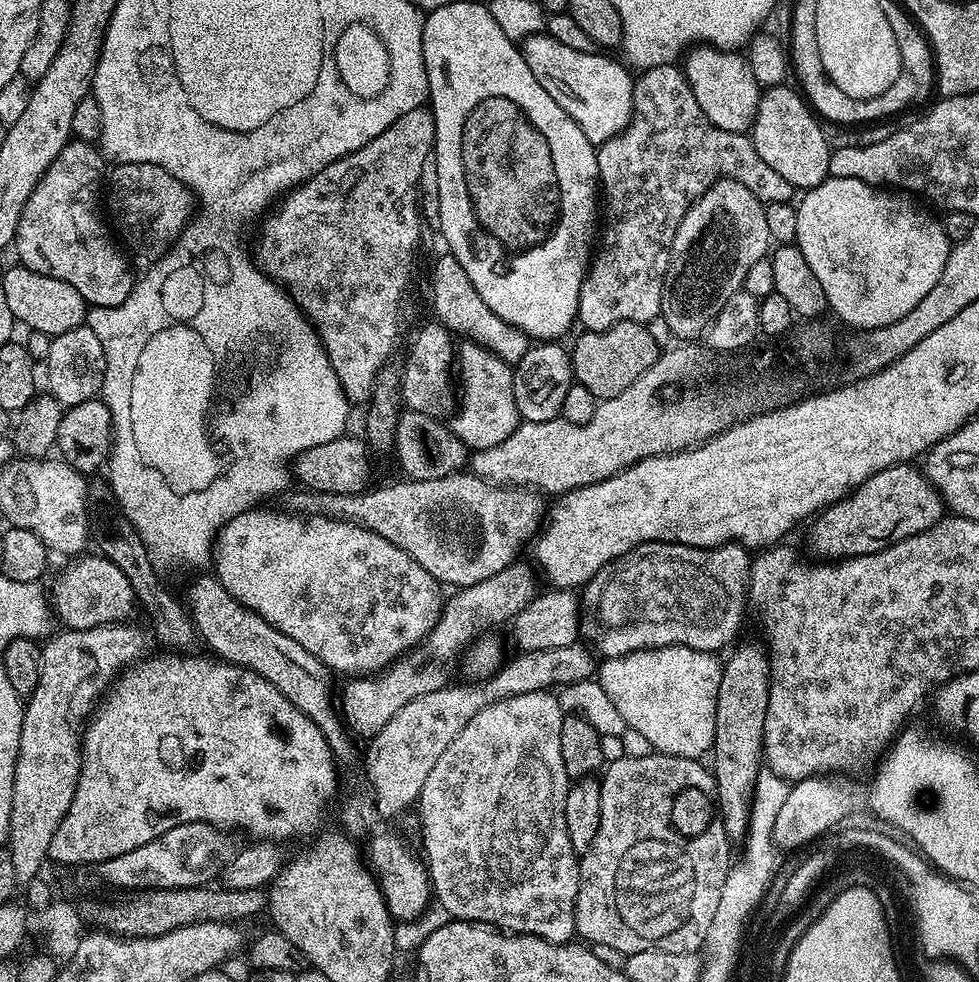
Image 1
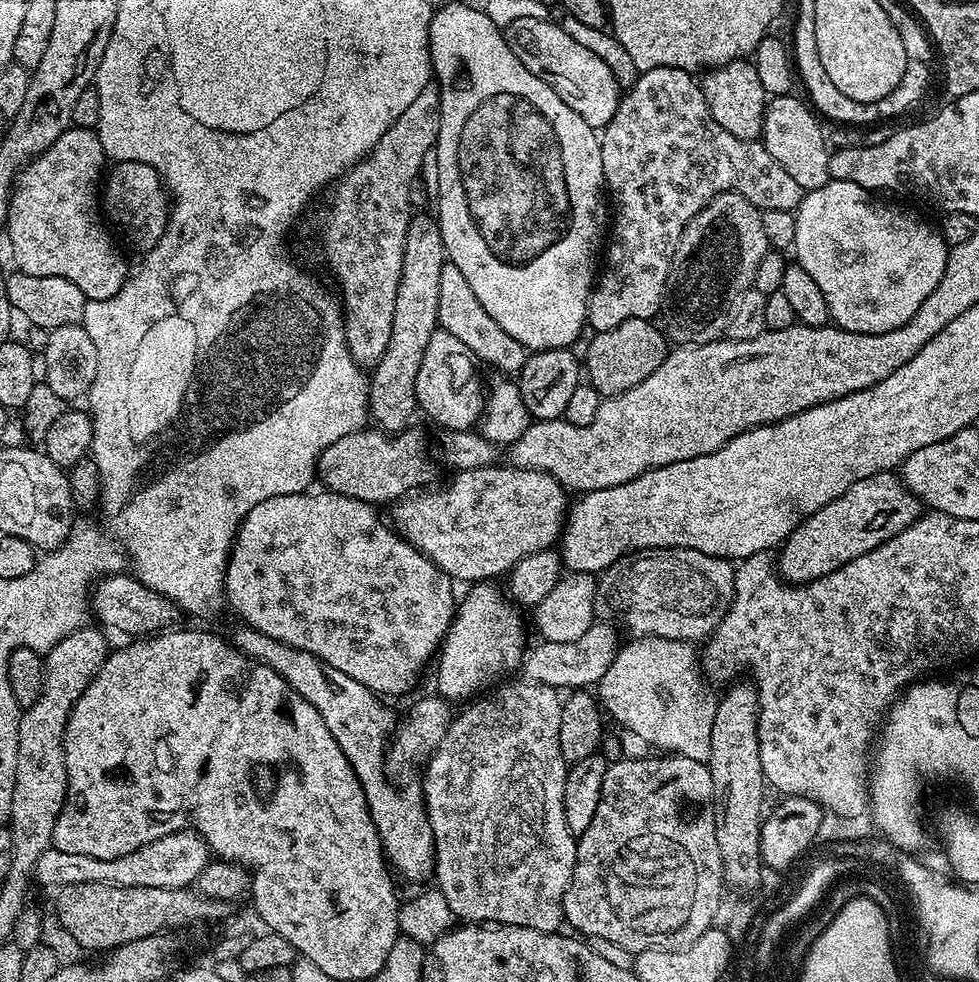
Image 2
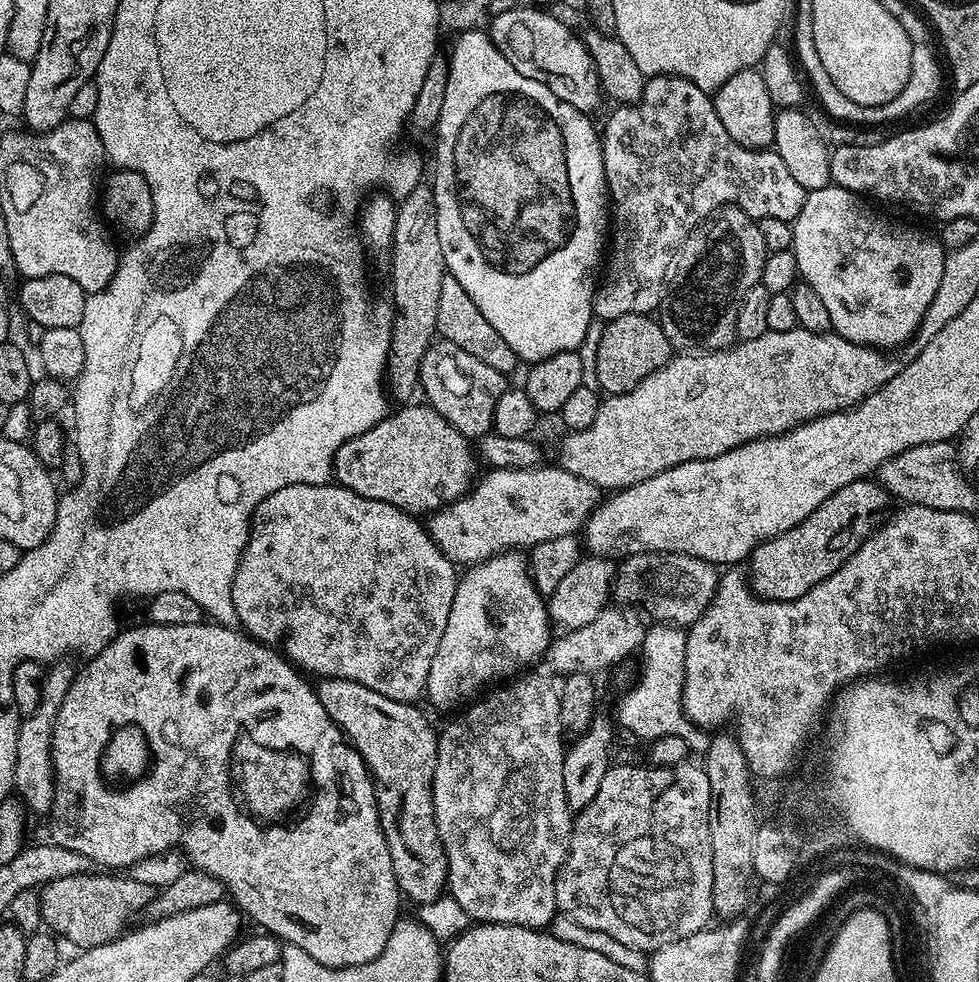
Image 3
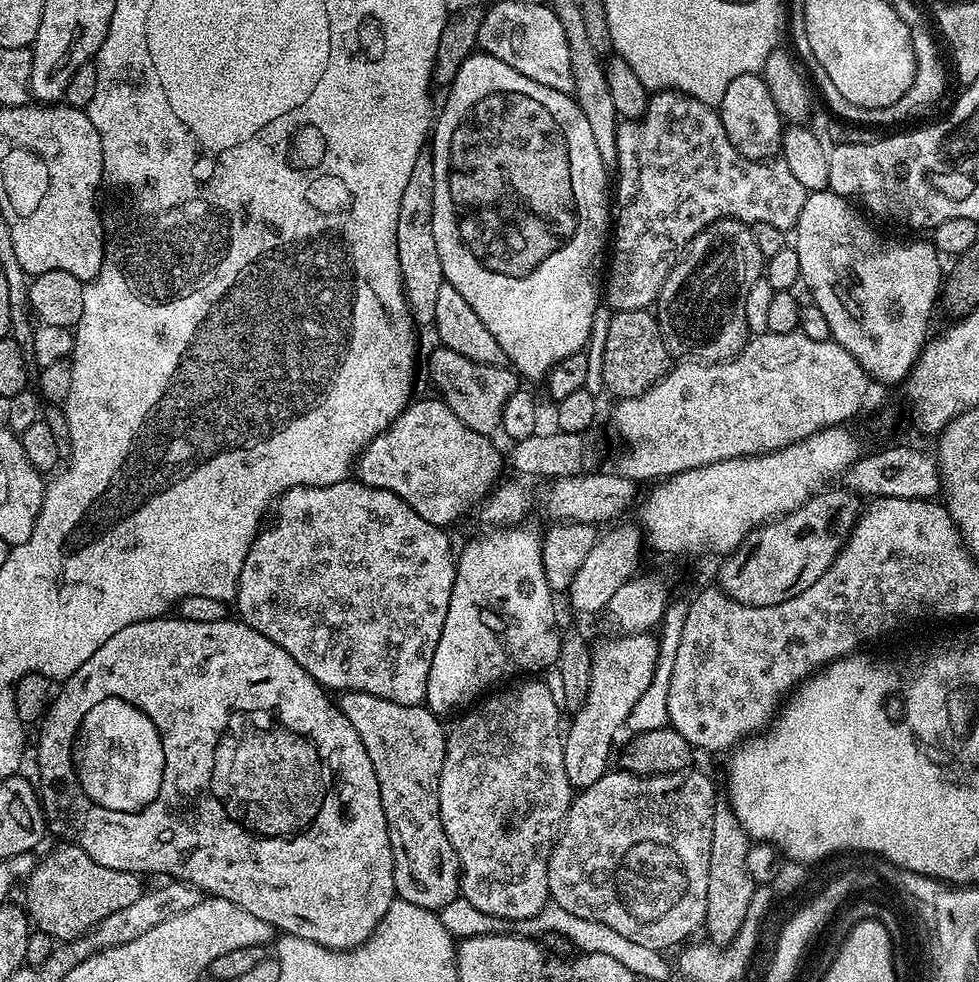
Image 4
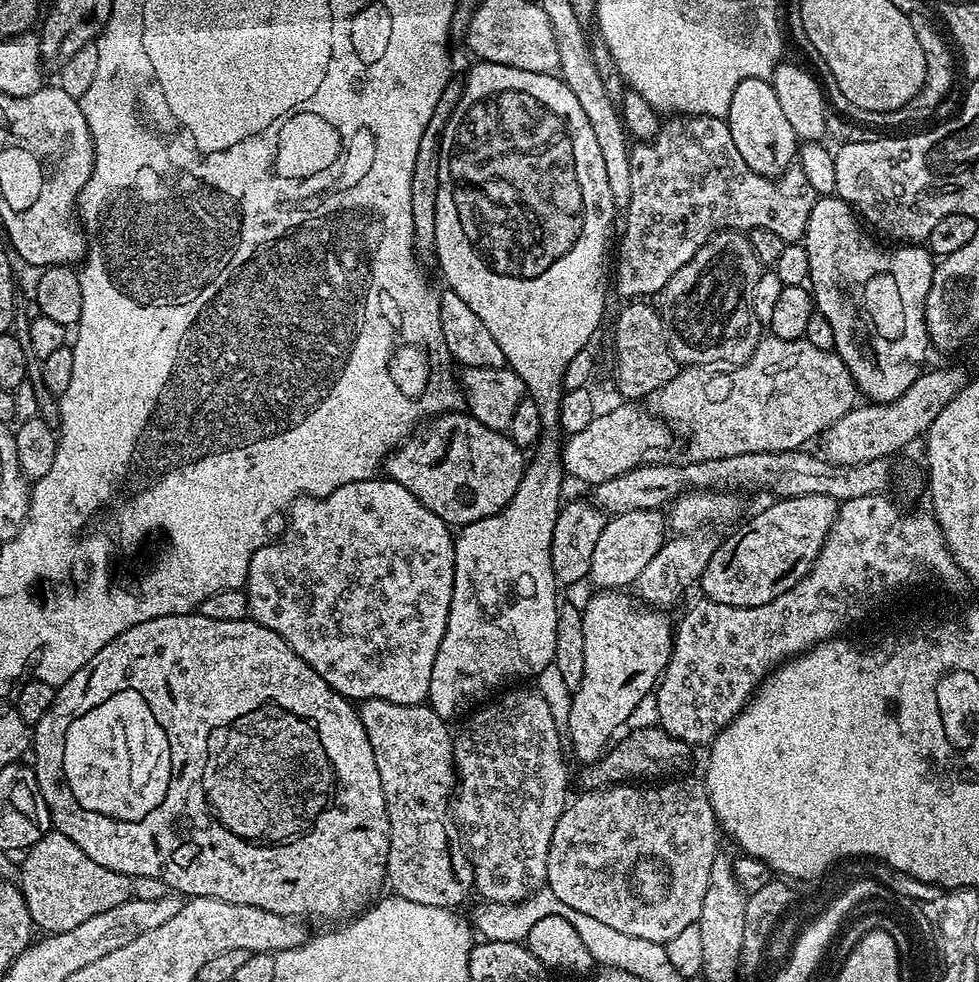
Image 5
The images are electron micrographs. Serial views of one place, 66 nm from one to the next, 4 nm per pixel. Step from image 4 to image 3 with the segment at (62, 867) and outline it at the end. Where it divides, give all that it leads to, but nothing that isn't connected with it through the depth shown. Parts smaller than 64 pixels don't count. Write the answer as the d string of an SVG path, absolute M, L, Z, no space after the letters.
M108 870L70 874L70 878L58 878L39 889L40 916L61 941L69 940L83 950L120 937L129 927L128 919L143 913L157 893L157 889L138 882L131 874L113 874Z

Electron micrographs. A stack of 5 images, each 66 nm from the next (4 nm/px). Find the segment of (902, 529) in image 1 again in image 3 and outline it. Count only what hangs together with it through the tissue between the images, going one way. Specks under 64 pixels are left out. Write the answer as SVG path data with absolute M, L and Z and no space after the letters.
M875 479L855 480L850 486L842 486L798 526L757 544L746 564L747 583L762 600L802 598L815 584L830 578L860 549L862 542L871 538L889 511L888 503L887 490Z

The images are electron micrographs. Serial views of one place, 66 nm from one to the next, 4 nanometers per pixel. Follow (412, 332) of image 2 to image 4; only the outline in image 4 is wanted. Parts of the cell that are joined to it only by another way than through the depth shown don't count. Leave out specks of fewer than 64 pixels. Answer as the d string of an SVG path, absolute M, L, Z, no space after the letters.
M423 148L419 152L414 169L410 172L406 190L402 192L399 203L398 242L399 270L404 284L405 300L412 312L413 321L419 325L432 324L434 318L435 299L441 286L446 282L442 274L442 262L438 258L438 246L434 241L433 228L434 206L434 166L431 149Z

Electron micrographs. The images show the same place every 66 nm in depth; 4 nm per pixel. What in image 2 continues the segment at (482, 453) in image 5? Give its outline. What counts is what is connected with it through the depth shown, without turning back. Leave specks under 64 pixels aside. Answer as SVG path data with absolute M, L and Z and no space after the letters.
M368 426L361 431L346 434L346 438L338 438L338 442L330 442L330 446L326 446L326 450L322 450L316 460L316 476L329 492L358 498L373 506L386 506L417 491L421 486L431 485L438 469L437 461L433 457L432 460L428 457L428 444L423 434L414 426L395 434Z

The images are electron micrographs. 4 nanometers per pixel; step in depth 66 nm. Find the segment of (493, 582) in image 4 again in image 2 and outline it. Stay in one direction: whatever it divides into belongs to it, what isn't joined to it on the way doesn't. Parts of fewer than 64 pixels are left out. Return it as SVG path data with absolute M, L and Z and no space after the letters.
M479 581L469 587L471 589L459 601L456 615L441 643L436 658L435 689L450 702L486 687L489 689L490 684L499 683L500 678L514 669L517 671L523 663L527 645L524 622L520 615L514 614L515 607L509 597L495 586L491 581Z

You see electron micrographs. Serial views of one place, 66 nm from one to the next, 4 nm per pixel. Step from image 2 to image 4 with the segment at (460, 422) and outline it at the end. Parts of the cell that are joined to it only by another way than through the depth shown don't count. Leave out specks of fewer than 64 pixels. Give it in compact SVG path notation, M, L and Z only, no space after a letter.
M436 346L433 350L428 360L428 372L432 375L433 386L440 391L437 392L439 399L450 406L470 430L483 436L501 431L506 402L510 402L522 384L521 377L511 367L495 368L482 362L470 362L470 358L462 358L462 354L454 354L454 350L443 346Z

